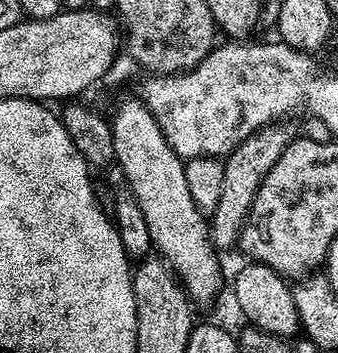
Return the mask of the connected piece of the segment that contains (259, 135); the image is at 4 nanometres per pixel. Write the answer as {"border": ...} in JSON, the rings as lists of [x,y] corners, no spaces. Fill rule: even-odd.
{"border":[[[274,127],[258,128],[251,136],[247,136],[235,149],[227,153],[223,160],[225,179],[221,189],[221,199],[217,201],[217,210],[209,217],[209,231],[211,243],[216,249],[235,248],[239,242],[239,235],[243,229],[243,222],[251,209],[253,198],[265,174],[277,162],[280,149],[275,148]]]}

